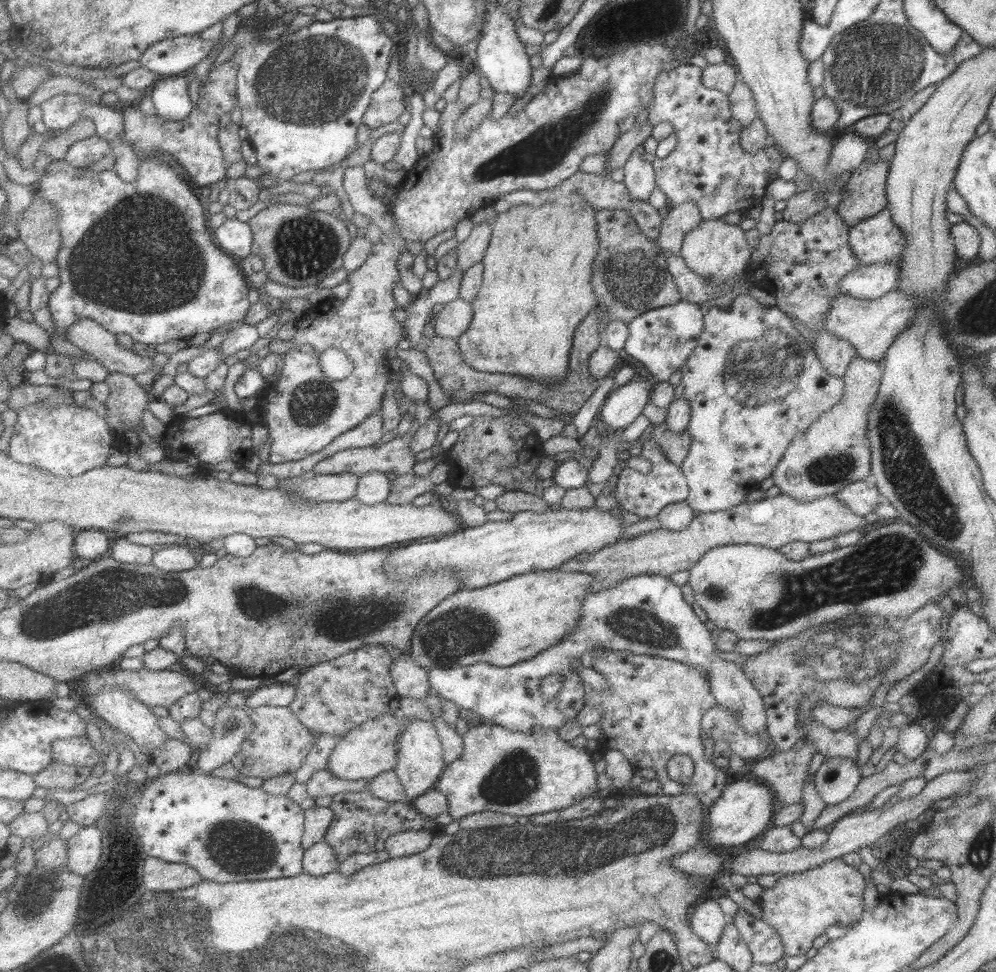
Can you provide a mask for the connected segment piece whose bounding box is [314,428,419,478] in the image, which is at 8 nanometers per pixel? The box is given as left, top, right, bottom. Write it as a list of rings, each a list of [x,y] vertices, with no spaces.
[[[419,428],[408,431],[404,435],[395,436],[391,441],[377,446],[368,446],[365,448],[348,448],[341,452],[336,452],[331,456],[320,460],[315,466],[314,471],[325,475],[341,475],[343,473],[351,473],[361,478],[372,472],[385,472],[391,476],[405,475],[412,472],[415,468],[415,454],[411,452],[410,444]]]

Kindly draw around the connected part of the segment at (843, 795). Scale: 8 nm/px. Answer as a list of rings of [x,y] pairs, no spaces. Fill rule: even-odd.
[[[824,758],[812,779],[825,806],[839,804],[853,794],[862,779],[858,770],[857,764],[849,759]]]

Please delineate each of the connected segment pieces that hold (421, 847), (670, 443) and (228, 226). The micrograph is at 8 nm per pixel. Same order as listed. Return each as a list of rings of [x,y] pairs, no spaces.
[[[426,828],[421,830],[405,830],[387,839],[386,850],[392,857],[402,857],[427,850],[431,846],[435,833]]]
[[[663,422],[653,427],[650,440],[656,444],[665,460],[675,466],[680,466],[687,454],[690,436],[686,430],[683,432],[671,432]]]
[[[229,219],[213,230],[213,234],[217,244],[242,261],[252,253],[254,234],[248,221]]]

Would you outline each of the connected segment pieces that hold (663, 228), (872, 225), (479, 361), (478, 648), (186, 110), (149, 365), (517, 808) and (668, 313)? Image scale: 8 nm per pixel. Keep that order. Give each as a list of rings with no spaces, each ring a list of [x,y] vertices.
[[[684,202],[679,206],[670,207],[669,212],[660,222],[659,234],[654,240],[661,254],[680,254],[684,236],[691,232],[702,218],[699,209],[692,202]]]
[[[884,208],[877,214],[860,220],[848,228],[848,245],[861,267],[875,263],[890,263],[891,266],[894,266],[894,263],[897,263],[902,255],[904,236],[891,222],[890,212]]]
[[[560,185],[540,191],[544,203],[522,204],[498,214],[494,235],[483,264],[484,282],[473,302],[474,317],[467,332],[458,339],[464,361],[475,370],[523,375],[558,383],[566,379],[570,354],[578,326],[597,307],[591,288],[592,262],[600,250],[595,212],[579,191],[564,191]]]
[[[551,569],[517,575],[497,584],[459,590],[442,600],[421,622],[412,640],[415,660],[429,670],[433,667],[469,666],[488,662],[500,667],[510,667],[525,660],[531,660],[559,644],[569,632],[577,629],[583,617],[584,600],[594,576],[588,572]]]
[[[185,74],[173,76],[174,79],[158,80],[150,89],[158,114],[171,120],[183,120],[194,109],[189,94],[189,78]]]
[[[84,318],[70,328],[69,341],[94,356],[108,372],[120,372],[137,376],[145,372],[157,372],[153,356],[144,357],[132,348],[125,348],[117,342],[117,336],[92,318]]]
[[[483,722],[469,726],[469,730],[464,734],[466,751],[446,768],[435,786],[448,796],[448,814],[452,820],[459,822],[466,816],[488,810],[530,817],[569,808],[589,795],[603,794],[596,787],[597,774],[590,753],[585,747],[571,746],[567,743],[569,740],[563,740],[558,732],[559,730],[541,730],[540,734],[525,735],[514,733],[500,724]]]
[[[685,300],[642,312],[627,323],[628,337],[624,344],[624,359],[633,358],[641,362],[655,382],[667,381],[695,348],[702,331],[704,312],[697,304]]]

